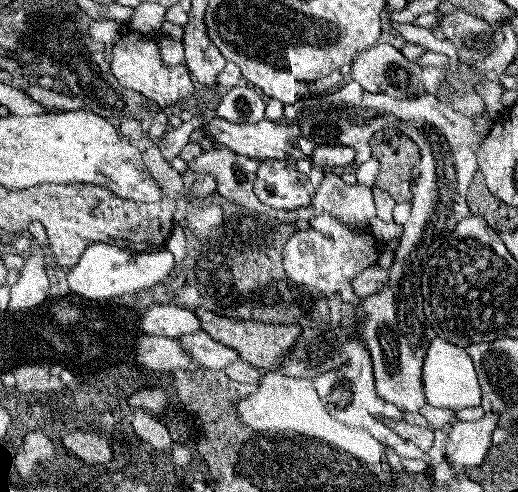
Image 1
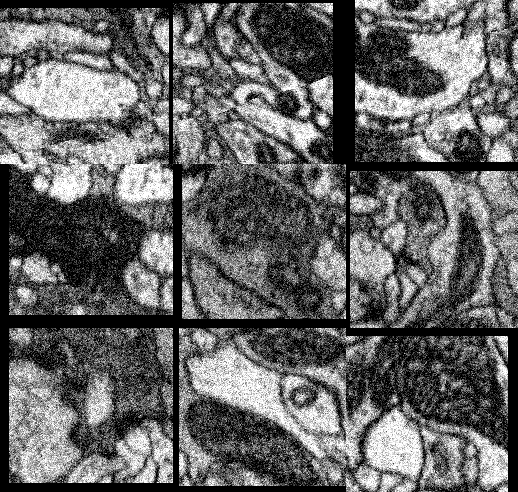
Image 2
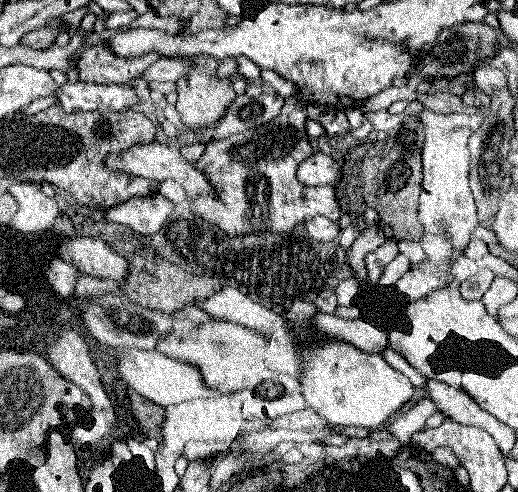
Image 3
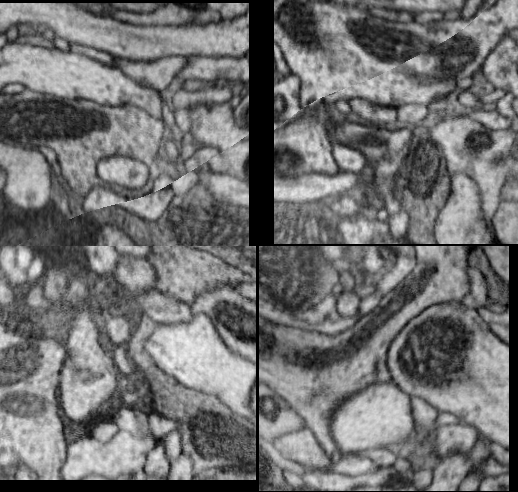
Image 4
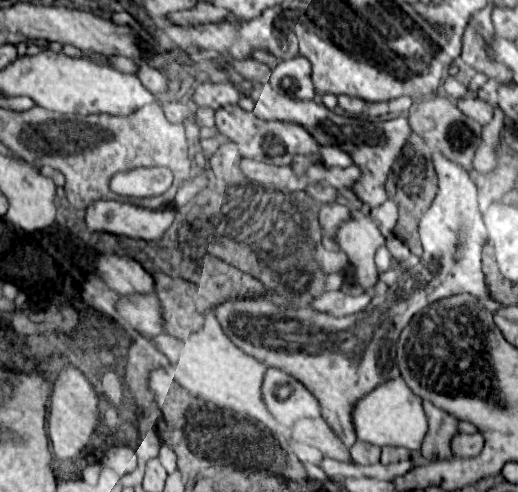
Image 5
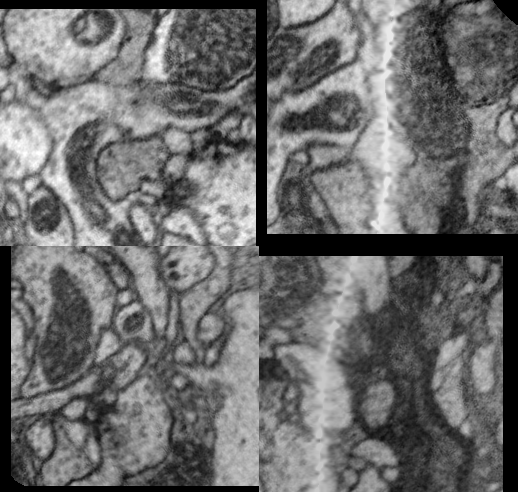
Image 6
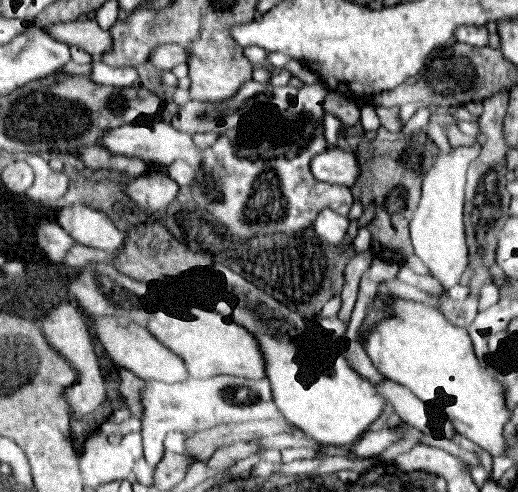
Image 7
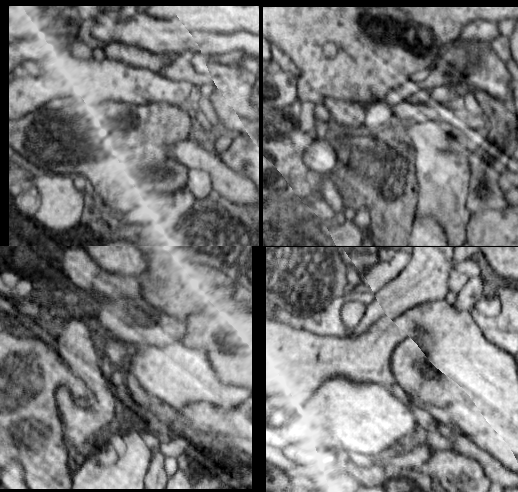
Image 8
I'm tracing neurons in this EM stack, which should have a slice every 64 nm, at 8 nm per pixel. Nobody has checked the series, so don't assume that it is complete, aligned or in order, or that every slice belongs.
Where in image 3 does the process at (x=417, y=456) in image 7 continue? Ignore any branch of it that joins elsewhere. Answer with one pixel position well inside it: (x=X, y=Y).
(x=477, y=453)

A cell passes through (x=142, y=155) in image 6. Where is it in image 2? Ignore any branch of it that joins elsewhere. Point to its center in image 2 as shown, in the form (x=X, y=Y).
(x=422, y=210)

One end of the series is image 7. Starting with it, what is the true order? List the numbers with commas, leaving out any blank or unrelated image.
7, 3, 8, 4, 5, 2, 1, 6

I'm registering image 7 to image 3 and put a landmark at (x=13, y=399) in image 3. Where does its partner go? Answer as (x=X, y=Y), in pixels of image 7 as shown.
(x=8, y=369)

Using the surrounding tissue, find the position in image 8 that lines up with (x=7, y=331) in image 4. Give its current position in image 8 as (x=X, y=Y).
(x=3, y=346)

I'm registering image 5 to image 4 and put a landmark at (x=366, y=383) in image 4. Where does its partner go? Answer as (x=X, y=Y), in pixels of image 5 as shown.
(x=374, y=371)

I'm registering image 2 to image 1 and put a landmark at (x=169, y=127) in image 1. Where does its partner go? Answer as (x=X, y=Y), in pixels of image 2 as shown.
(x=181, y=93)

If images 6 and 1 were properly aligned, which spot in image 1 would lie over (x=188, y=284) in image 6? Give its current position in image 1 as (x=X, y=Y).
(x=254, y=177)

